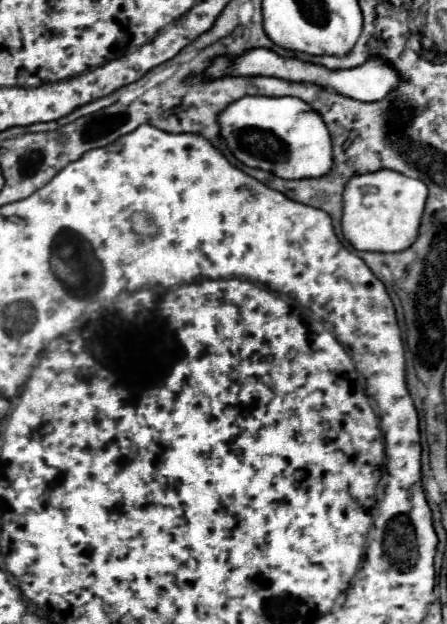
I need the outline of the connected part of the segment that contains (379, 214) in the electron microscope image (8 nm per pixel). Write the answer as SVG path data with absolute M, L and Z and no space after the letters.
M395 170L355 174L349 178L343 190L343 236L357 250L401 252L409 248L417 238L425 200L427 186L421 180L413 180Z

